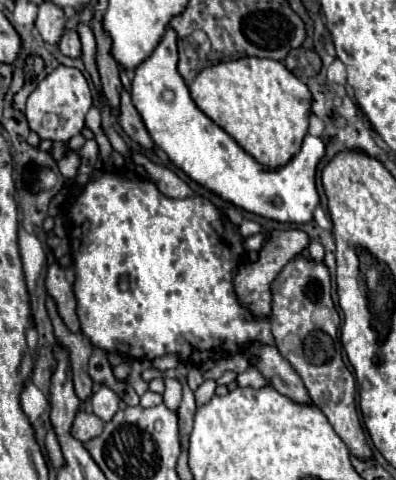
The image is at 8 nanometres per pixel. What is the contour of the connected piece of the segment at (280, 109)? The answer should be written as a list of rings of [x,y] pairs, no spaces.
[[[259,57],[223,61],[205,67],[189,89],[197,107],[209,119],[213,119],[225,133],[229,133],[251,157],[255,157],[261,165],[269,169],[285,165],[299,151],[301,141],[307,135],[309,115],[311,115],[311,91],[301,79],[297,79],[291,71],[287,71],[287,67],[281,61],[259,59]]]

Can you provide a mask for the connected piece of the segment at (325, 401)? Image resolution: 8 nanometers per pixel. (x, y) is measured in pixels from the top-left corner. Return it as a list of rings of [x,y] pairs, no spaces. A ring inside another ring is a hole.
[[[293,259],[271,285],[271,331],[279,353],[301,375],[313,403],[325,413],[335,433],[357,459],[373,459],[355,407],[355,379],[343,363],[339,345],[339,313],[331,301],[331,277],[325,265]]]

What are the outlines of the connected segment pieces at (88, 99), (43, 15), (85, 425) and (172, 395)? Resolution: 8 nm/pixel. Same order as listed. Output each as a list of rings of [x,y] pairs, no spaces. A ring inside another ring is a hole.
[[[59,65],[51,75],[47,75],[37,89],[27,99],[27,119],[31,131],[35,131],[41,139],[67,143],[73,135],[77,135],[85,125],[85,115],[93,105],[93,95],[87,79],[75,67]]]
[[[45,1],[39,5],[39,15],[35,19],[35,29],[39,31],[39,35],[43,37],[45,43],[59,43],[63,31],[65,31],[67,19],[61,7],[57,7],[51,1]]]
[[[79,411],[79,413],[75,415],[75,421],[73,421],[73,437],[85,443],[85,441],[101,435],[103,425],[105,425],[105,423],[103,423],[97,415],[87,413],[87,411]]]
[[[165,377],[165,393],[163,393],[163,401],[169,409],[177,411],[179,401],[181,401],[181,385],[177,383],[177,379],[173,377]]]

